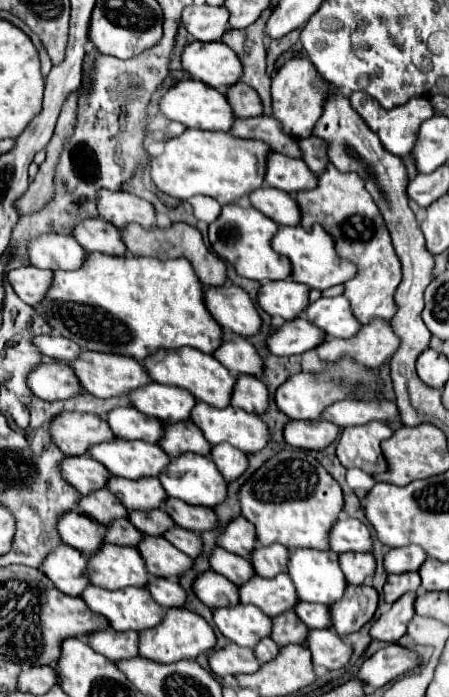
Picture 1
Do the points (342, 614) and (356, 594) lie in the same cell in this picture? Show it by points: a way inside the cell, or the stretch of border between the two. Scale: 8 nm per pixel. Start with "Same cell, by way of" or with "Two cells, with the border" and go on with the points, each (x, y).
Same cell, by way of (351, 606)

